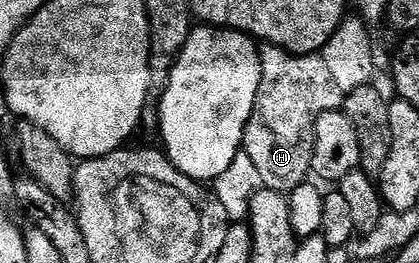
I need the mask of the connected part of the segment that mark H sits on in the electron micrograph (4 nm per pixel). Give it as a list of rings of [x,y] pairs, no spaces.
[[[264,44],[259,58],[261,87],[243,136],[243,149],[261,175],[262,188],[289,195],[312,176],[317,119],[336,112],[345,95],[337,87],[329,67],[325,67],[322,56],[287,53],[276,45]]]

